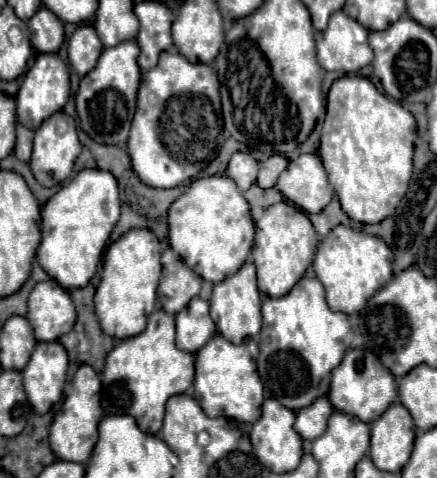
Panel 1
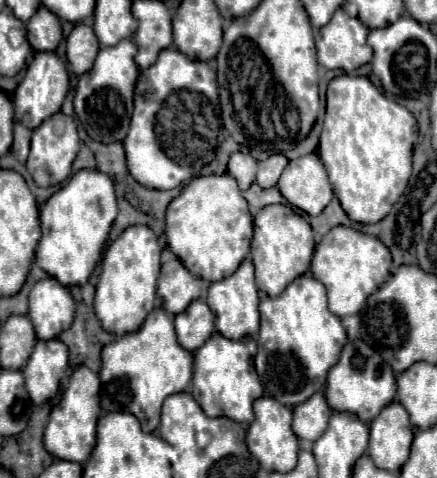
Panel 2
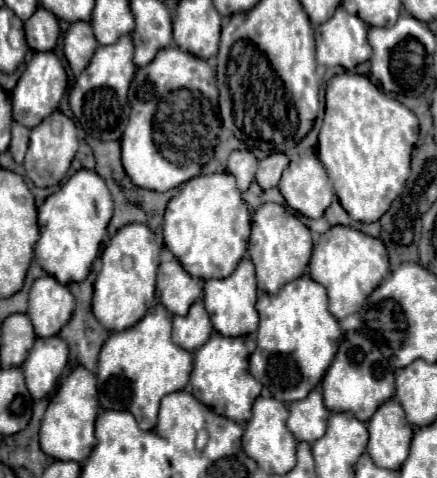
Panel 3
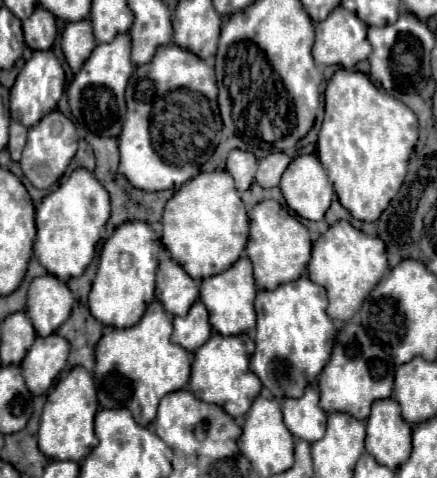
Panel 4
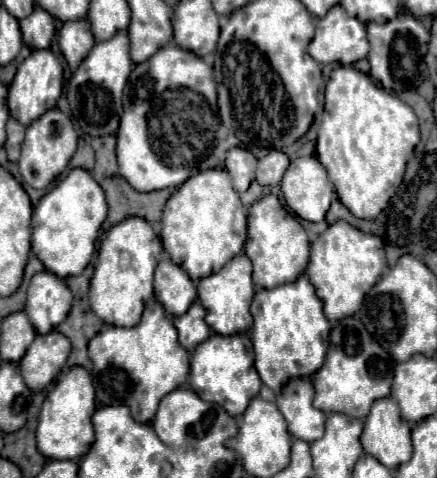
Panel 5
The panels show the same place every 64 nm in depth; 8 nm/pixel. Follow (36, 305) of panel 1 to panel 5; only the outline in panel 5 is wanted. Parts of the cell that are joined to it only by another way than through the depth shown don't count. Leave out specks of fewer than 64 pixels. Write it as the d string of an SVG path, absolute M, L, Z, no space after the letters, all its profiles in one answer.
M52 272L34 274L28 286L28 300L24 312L32 320L38 334L52 332L68 316L72 306L72 292L66 282Z

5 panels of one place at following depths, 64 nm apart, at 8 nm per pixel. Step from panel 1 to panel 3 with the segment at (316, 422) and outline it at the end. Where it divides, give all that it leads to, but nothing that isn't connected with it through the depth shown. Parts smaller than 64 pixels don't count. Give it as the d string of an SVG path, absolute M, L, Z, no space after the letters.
M320 388L312 390L304 400L298 400L296 404L288 404L288 410L290 410L288 428L298 442L312 444L320 436L324 436L330 410L322 402Z

